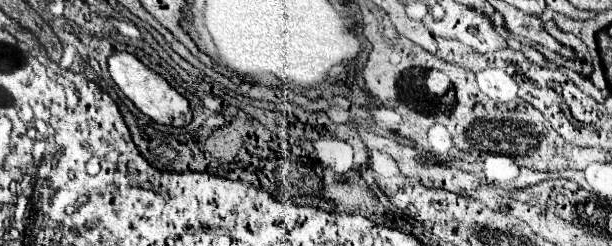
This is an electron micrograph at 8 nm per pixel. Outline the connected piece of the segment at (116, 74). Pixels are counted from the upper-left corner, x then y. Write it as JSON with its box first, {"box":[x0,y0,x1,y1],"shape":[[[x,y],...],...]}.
{"box":[109,52,191,128],"shape":[[[117,52],[117,54],[109,56],[109,74],[111,74],[111,80],[119,86],[119,90],[153,122],[165,124],[165,126],[175,126],[175,128],[187,126],[191,122],[189,102],[179,92],[175,92],[163,76],[159,76],[153,70],[149,70],[147,66],[143,66],[133,54]]]}

